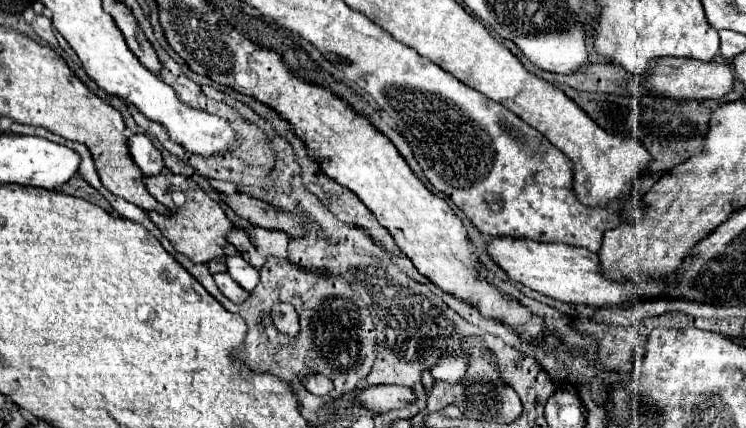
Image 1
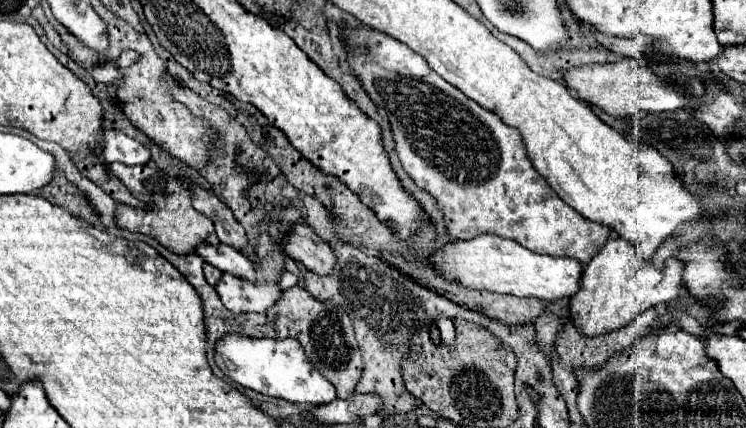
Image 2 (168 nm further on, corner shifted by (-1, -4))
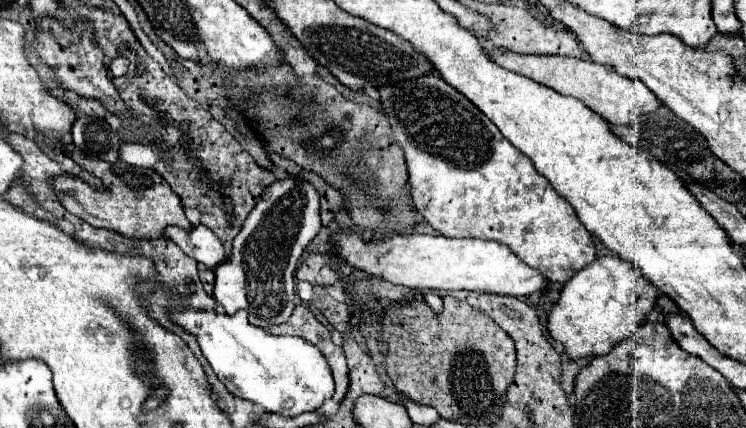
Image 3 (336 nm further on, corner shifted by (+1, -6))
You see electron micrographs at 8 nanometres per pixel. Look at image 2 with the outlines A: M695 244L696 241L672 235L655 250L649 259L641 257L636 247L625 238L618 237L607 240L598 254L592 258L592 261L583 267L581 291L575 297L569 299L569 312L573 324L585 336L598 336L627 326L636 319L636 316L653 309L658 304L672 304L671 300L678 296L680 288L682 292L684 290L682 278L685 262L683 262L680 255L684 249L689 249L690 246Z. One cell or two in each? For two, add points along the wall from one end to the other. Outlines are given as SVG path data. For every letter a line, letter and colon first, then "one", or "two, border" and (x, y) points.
A: one

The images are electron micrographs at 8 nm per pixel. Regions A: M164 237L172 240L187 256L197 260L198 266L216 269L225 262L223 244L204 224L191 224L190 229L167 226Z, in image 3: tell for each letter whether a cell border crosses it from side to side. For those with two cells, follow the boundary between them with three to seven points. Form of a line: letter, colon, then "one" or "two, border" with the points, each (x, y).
A: one

